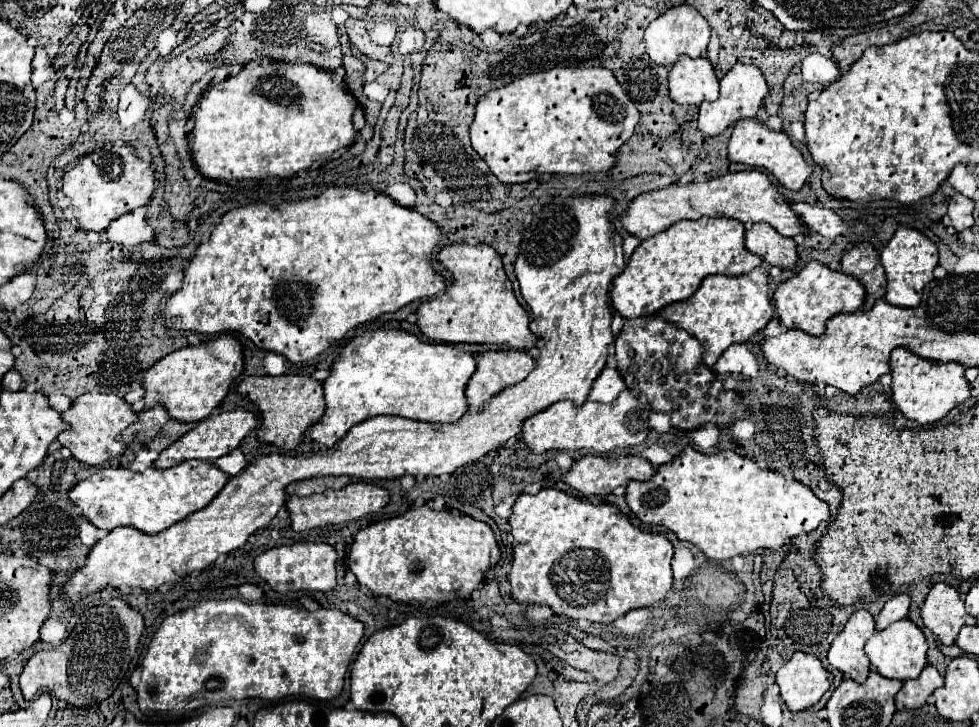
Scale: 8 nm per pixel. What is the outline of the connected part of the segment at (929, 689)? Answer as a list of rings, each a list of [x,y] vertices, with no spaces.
[[[927,664],[917,678],[903,682],[903,688],[895,696],[895,702],[899,708],[909,708],[909,710],[921,708],[933,694],[933,690],[939,688],[941,684],[943,676],[937,672],[937,668]]]

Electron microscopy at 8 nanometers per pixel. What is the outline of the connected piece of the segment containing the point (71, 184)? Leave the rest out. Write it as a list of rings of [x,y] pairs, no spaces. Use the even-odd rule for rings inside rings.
[[[125,144],[97,146],[95,152],[81,156],[77,164],[63,174],[61,184],[61,192],[71,200],[69,208],[73,210],[73,218],[79,222],[79,228],[95,232],[103,232],[115,218],[145,206],[151,200],[153,190],[155,178],[149,164],[139,160],[133,154],[133,148]]]

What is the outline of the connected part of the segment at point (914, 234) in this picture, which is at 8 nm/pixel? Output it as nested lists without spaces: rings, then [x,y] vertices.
[[[901,226],[893,238],[887,242],[887,246],[881,252],[881,264],[887,274],[887,294],[885,300],[893,306],[917,306],[921,302],[921,292],[927,282],[933,280],[933,270],[937,266],[937,246],[923,236],[921,232],[913,228]]]

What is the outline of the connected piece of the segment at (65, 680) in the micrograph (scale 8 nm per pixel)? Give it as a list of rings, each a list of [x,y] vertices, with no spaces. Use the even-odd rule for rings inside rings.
[[[121,598],[87,608],[65,642],[57,648],[39,650],[29,658],[21,672],[23,698],[33,700],[39,692],[49,692],[73,706],[91,706],[109,698],[127,674],[143,630],[145,622],[141,612]]]

